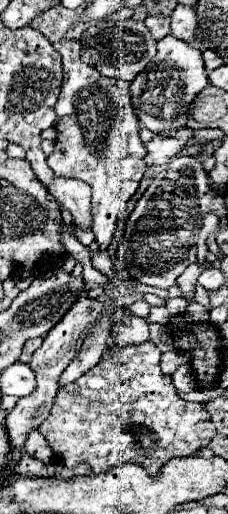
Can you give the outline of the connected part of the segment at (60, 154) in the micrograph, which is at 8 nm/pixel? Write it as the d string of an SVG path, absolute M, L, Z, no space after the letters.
M62 39L56 41L54 47L62 55L64 81L54 107L54 129L58 135L48 165L58 177L80 179L92 187L92 233L100 249L108 249L116 229L116 219L124 213L128 199L136 193L146 171L146 149L138 137L138 117L132 109L128 83L108 79L92 65L86 65L80 59L80 41Z

